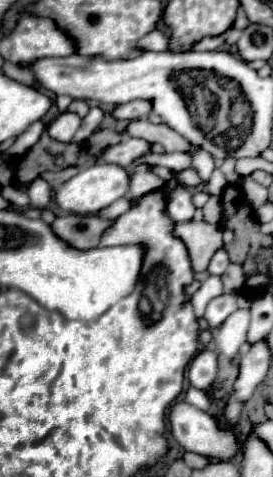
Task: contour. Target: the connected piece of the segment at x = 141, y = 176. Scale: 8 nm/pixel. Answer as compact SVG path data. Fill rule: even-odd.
M138 165L134 169L134 177L130 181L130 191L128 191L128 197L142 197L146 193L150 193L152 189L158 189L162 187L164 181L158 179L156 175L152 175L148 171L148 165Z

